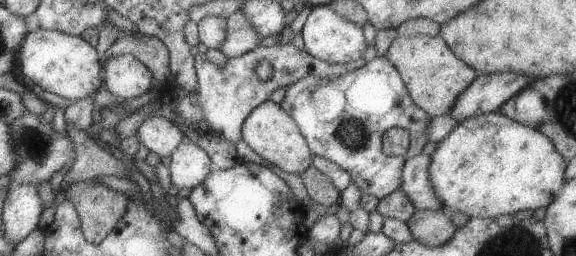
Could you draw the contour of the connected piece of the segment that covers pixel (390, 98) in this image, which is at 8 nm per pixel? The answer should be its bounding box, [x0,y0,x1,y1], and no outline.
[279,56,430,200]

